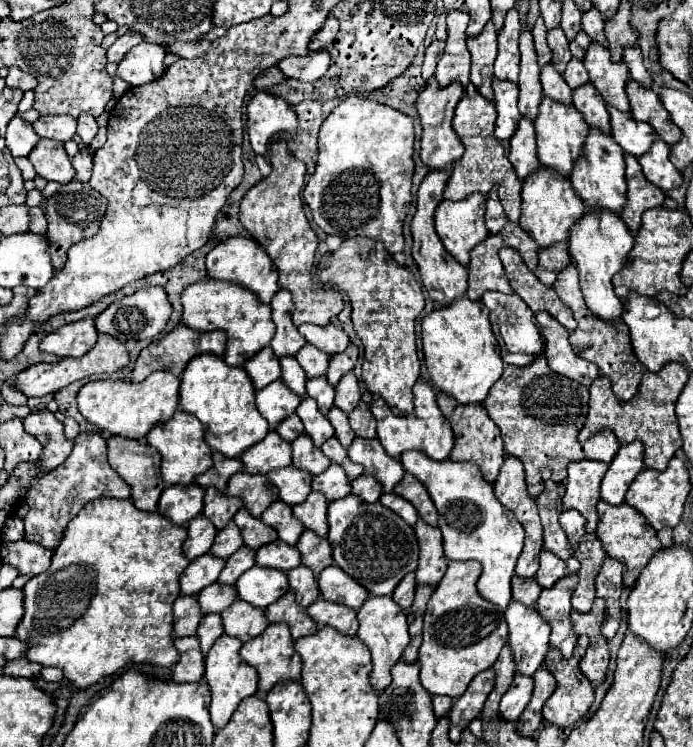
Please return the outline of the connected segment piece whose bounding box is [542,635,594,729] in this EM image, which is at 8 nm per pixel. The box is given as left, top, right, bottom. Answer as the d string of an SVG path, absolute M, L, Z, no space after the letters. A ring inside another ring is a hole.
M582 635L582 637L578 637L574 655L572 655L570 659L562 659L560 651L556 651L556 649L550 649L548 655L546 655L544 665L546 665L546 669L550 669L550 673L556 677L558 687L556 687L556 691L552 693L552 697L546 701L546 705L544 705L544 709L542 709L542 715L544 715L544 719L546 719L548 723L552 723L552 725L556 725L556 727L562 727L562 729L564 729L564 727L570 727L570 725L578 723L578 721L588 713L588 709L590 709L590 705L592 705L592 701L594 701L594 689L592 689L590 681L588 681L588 679L580 673L580 669L578 669L578 661L584 657L586 647L588 647L588 639Z

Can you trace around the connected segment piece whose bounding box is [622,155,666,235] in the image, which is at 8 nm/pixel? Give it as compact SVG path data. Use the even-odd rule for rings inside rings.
M624 155L626 159L626 181L628 181L628 201L622 209L622 219L628 229L636 235L642 227L642 215L646 209L660 207L664 203L664 191L646 181L642 167L636 157Z

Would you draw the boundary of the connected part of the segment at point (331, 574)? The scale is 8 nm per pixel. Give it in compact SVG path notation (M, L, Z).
M336 565L326 567L318 575L318 587L320 587L320 595L326 601L340 603L350 609L360 609L368 597L366 589L362 589L362 585L358 585L350 575L346 575Z

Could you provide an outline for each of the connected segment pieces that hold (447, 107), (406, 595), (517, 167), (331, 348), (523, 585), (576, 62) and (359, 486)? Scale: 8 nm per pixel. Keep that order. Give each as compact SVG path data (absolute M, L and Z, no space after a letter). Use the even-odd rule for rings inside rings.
M430 77L426 81L426 87L422 89L422 93L418 95L416 101L416 109L420 115L420 123L422 123L422 149L420 149L420 159L428 169L448 169L452 167L464 153L464 145L458 139L458 135L452 129L452 117L454 117L454 109L458 105L458 101L462 99L462 87L458 83L452 83L448 87L438 87L438 81L434 77Z
M408 573L408 575L398 583L398 587L396 587L396 589L394 589L394 593L392 593L392 599L400 605L400 609L408 609L408 607L412 605L414 589L416 589L414 573Z
M526 117L520 119L518 133L514 133L514 137L510 139L510 163L514 165L514 171L520 181L540 169L540 161L536 155L534 123L526 121Z
M300 325L298 327L300 335L314 347L322 349L328 355L336 355L342 353L342 349L346 349L350 345L348 335L336 327L336 325L326 325L326 327L318 327L318 325Z
M516 575L512 577L512 599L514 601L518 601L526 607L532 607L532 605L536 605L540 591L542 591L542 587L534 579L520 579Z
M570 59L566 71L564 71L564 79L570 85L570 89L578 89L580 85L588 83L588 73L584 69L584 63L580 59Z
M362 475L352 481L352 495L362 497L362 501L366 501L366 503L374 503L382 495L382 485L374 477Z

